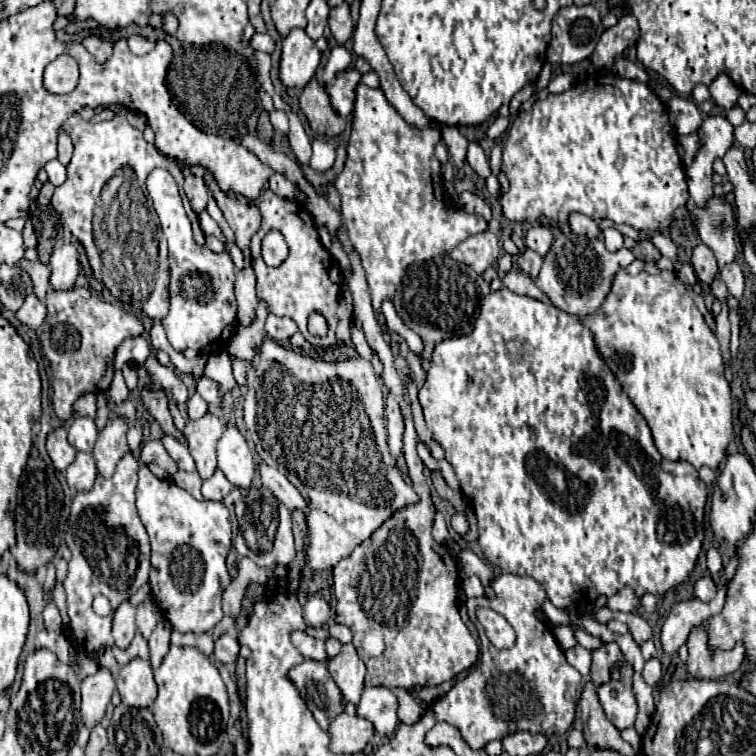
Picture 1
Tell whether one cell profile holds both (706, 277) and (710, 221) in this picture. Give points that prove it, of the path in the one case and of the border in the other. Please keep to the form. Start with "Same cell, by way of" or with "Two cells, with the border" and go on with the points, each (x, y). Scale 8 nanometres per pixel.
Two cells, with the border (700, 242), (706, 244), (712, 250), (712, 253), (714, 253), (714, 255), (716, 256), (718, 272), (715, 278)

